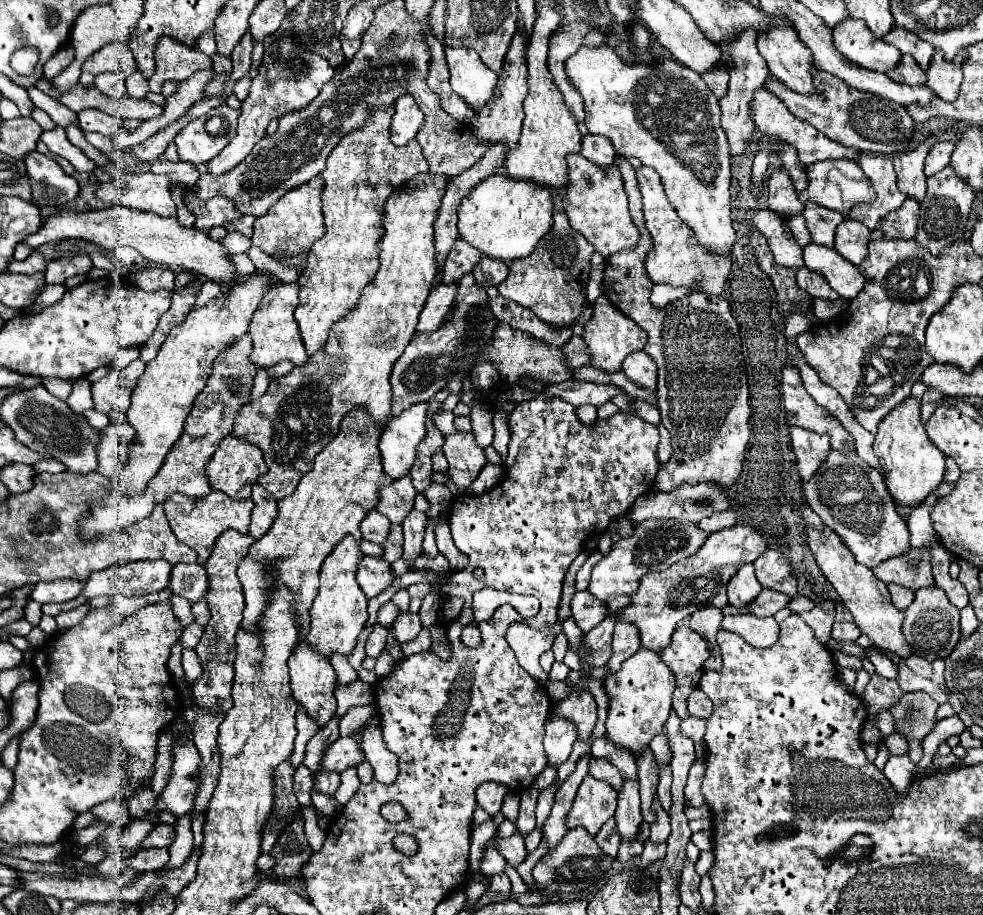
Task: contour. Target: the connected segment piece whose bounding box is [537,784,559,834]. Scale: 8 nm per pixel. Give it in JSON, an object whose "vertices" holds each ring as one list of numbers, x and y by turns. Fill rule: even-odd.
{"vertices":[[551,784,545,790,541,790,541,794,539,794,539,802,537,802,537,828,541,830,541,834,543,834,543,824,549,818,549,812,553,808,553,798,555,798,557,788,559,788,559,784,557,786]]}

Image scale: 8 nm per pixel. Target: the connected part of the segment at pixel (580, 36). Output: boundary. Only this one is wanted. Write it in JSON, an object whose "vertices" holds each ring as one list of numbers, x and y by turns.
{"vertices":[[583,20,563,24,551,38,549,70,555,78,555,86,561,90,569,110,573,110,573,114,579,122,585,120,583,98,579,96,575,86,571,86,571,80,565,74,565,60,569,56,573,56,581,46,603,46,605,42,607,42,607,32,599,26,593,26]]}

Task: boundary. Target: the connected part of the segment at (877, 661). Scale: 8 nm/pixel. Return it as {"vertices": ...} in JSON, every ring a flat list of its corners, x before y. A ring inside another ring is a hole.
{"vertices":[[867,648,867,650,869,650,869,656,867,656,867,658,873,662,875,670,877,670,881,676,889,678,889,680,897,680,897,666,895,666,887,656,879,654,877,650,873,650,873,648]]}

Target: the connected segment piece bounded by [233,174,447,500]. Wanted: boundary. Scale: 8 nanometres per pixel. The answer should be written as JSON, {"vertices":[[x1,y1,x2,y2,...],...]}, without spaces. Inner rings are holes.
{"vertices":[[427,174,415,178,413,182,409,182,409,188,405,192,393,194,387,200,381,222,383,236,379,240,379,270,373,282,369,282,363,288,355,308,331,326,329,338,323,348,325,352,317,352,307,360,307,364,295,368,291,374,271,380,267,392,261,398,251,400,247,406,239,410,233,434,243,436,247,442,261,448,269,472,263,478,259,478,259,484,277,500,293,494,299,480,313,468,313,458,337,436,339,424,347,412,363,406,377,422,377,426,383,428,387,424,391,414,391,384,389,384,391,366,395,364,399,354,403,354,407,342,415,334,417,318,425,306,425,300,431,292,431,284,437,274,435,248,433,248,433,222,437,218,445,186,447,180,443,176],[287,406,291,406,291,418,295,418,295,422,287,422]]}

